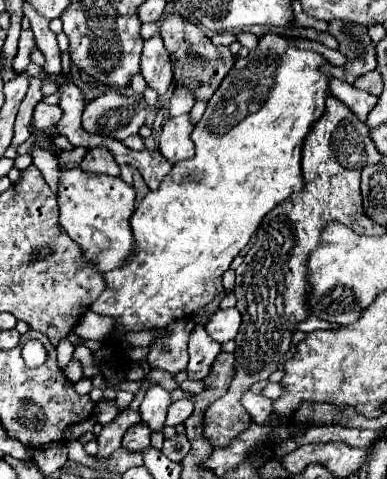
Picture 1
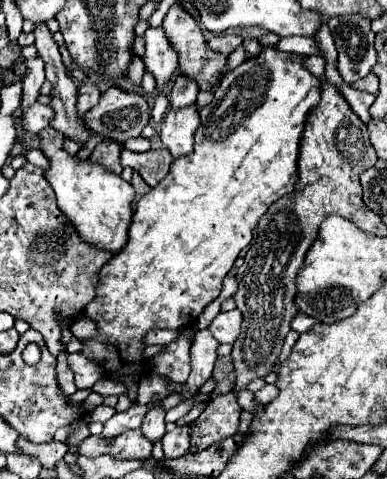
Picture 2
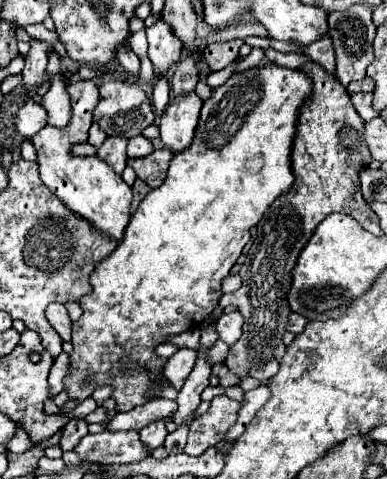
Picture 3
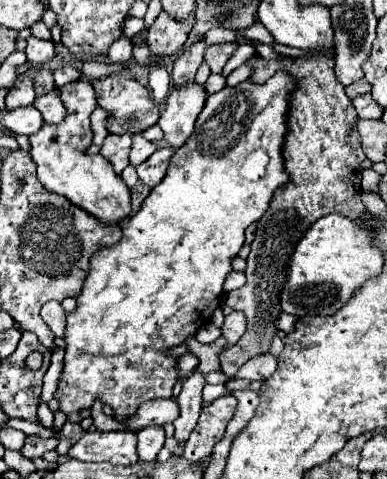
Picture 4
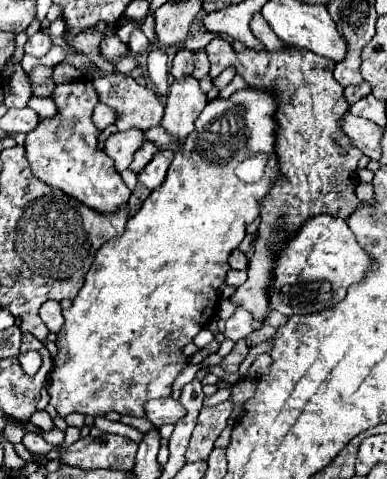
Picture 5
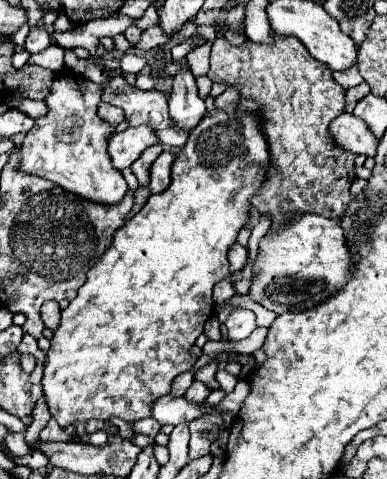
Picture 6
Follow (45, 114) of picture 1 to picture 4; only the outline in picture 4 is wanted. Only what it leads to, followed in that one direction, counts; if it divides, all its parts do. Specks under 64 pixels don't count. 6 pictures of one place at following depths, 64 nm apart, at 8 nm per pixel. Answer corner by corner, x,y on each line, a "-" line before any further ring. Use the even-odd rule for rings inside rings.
24,106
24,108
16,108
16,110
6,112
4,118
2,118
2,124
10,132
30,136
30,134
34,134
34,132
40,130
40,126
44,124
44,120
42,120
40,112
36,112
36,108

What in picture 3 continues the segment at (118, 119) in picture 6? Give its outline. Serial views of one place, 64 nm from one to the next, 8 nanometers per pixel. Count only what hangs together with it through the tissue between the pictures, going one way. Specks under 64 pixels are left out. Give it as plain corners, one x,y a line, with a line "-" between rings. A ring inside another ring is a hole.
93,123
89,129
87,142
96,148
99,148
106,138
107,134
99,128
98,124

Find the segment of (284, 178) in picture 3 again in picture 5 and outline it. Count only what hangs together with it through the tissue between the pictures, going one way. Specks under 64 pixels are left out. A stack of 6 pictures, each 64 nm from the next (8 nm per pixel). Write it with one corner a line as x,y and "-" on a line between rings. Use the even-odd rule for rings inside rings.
244,88
244,90
236,92
234,96
230,96
228,100
216,98
214,102
208,102
204,112
196,120
194,134
190,134
184,140
182,150
178,150
174,154
174,160
168,168
168,176
166,176
164,184
160,188
152,190
152,194
144,200
138,214
128,220
122,236
112,238
108,244
104,244
98,250
98,254
92,262
92,268
86,274
84,286
80,288
78,296
72,300
72,306
62,312
66,322
58,332
58,340
56,340
58,354
54,356
50,378
48,378
50,380
48,382
50,404
56,408
56,412
62,418
66,418
68,414
74,414
74,412
84,414
84,416
106,416
108,412
118,412
120,416
144,416
144,404
148,400
170,396
174,378
188,366
188,356
182,354
182,348
192,342
192,338
204,328
204,324
208,324
210,318
214,318
214,314
218,310
218,302
220,302
216,288
220,284
224,284
226,272
230,270
228,256
242,242
242,238
246,234
246,222
254,222
260,216
258,200
268,194
268,190
272,188
274,178
278,174
278,160
276,160
276,152
274,152
274,134
276,134
274,114
276,114
276,100
272,98
272,92
268,92
268,90

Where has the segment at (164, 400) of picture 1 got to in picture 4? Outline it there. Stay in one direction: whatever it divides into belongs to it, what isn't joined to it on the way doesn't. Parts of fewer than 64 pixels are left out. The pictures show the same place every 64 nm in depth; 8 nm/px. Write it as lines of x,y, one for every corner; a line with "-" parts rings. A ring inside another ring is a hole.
148,426
138,430
138,458
140,462
156,462
156,454
164,446
164,428

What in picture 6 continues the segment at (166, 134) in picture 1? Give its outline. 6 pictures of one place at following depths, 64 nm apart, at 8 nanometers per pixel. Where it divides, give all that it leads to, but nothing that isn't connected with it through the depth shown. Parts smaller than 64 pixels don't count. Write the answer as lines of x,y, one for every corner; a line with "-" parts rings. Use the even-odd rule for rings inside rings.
180,70
174,76
174,90
170,94
170,116
178,128
192,130
204,118
204,100
198,96
192,72

